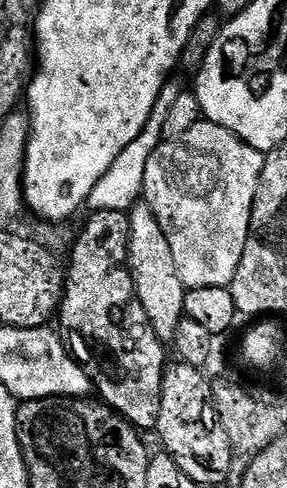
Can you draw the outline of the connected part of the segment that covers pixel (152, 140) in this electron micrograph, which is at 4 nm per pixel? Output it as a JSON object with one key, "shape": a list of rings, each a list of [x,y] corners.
{"shape":[[[174,73],[168,77],[163,84],[162,93],[158,96],[157,103],[154,104],[153,111],[150,113],[149,123],[143,128],[141,135],[137,137],[121,155],[113,161],[108,172],[98,180],[88,199],[88,208],[93,211],[97,210],[117,210],[119,212],[128,212],[142,196],[145,167],[148,165],[148,159],[159,144],[162,144],[163,131],[166,116],[173,107],[173,102],[177,95],[186,92],[187,85],[182,74]]]}

